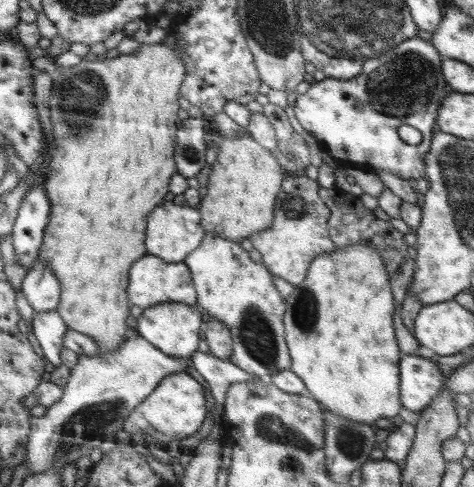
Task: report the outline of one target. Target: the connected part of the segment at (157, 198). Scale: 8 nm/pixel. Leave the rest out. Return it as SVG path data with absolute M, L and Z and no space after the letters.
M164 41L160 43L154 44L144 44L141 43L140 47L134 51L132 54L121 54L115 58L104 59L104 60L94 60L87 61L86 58L83 59L80 64L76 64L76 66L68 67L64 69L64 72L61 74L56 74L53 80L53 86L50 95L50 115L51 115L51 123L54 129L54 142L55 142L55 150L52 153L52 168L50 170L50 174L47 176L48 187L46 188L46 192L49 193L50 200L53 205L52 218L48 226L45 228L45 236L44 243L42 244L41 251L39 252L39 256L34 263L38 263L38 261L44 261L50 269L52 269L52 274L56 276L58 282L60 283L61 294L60 300L57 304L56 310L60 313L60 317L62 317L62 321L68 325L68 328L72 328L72 330L77 330L78 332L82 332L89 337L94 338L92 341L96 341L98 343L98 355L104 355L104 353L108 353L108 351L116 351L118 347L124 343L124 334L126 334L126 318L128 318L128 298L126 296L126 286L128 286L128 268L132 266L132 264L136 263L138 259L142 259L145 255L147 255L147 251L145 250L145 236L144 230L146 230L146 216L160 204L160 202L164 202L164 196L168 194L170 180L175 173L177 173L177 167L175 166L174 160L174 148L175 148L175 139L176 132L178 131L178 123L180 122L177 116L178 110L180 110L180 104L178 102L178 96L180 95L180 86L182 86L182 82L184 82L186 78L186 65L184 65L184 59L182 59L182 53L180 53L180 49L176 49L174 46L166 46Z

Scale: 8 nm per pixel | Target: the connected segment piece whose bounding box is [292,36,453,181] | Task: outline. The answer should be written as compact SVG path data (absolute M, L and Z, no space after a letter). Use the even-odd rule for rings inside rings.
M412 37L395 45L382 56L370 58L363 64L358 76L350 80L326 77L315 81L304 94L298 95L292 110L302 127L319 142L321 151L334 157L347 167L381 171L397 175L400 179L415 181L425 179L425 158L433 138L432 128L436 123L442 101L452 88L443 77L440 55L430 41ZM412 126L422 133L422 142L410 146L398 135L398 127Z

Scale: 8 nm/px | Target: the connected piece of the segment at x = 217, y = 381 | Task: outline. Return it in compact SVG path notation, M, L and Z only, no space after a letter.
M198 350L192 357L192 366L196 368L198 374L204 377L218 405L224 404L227 388L230 387L230 384L239 381L247 382L246 380L263 379L243 371L228 359L221 359Z

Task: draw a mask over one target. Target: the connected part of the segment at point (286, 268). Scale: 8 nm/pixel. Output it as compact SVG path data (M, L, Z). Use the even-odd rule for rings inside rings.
M291 173L281 185L276 197L274 219L270 227L255 232L247 239L261 255L263 265L272 276L279 276L296 286L302 283L316 256L335 250L328 234L328 219L331 210L318 195L317 180L307 178L303 173Z

